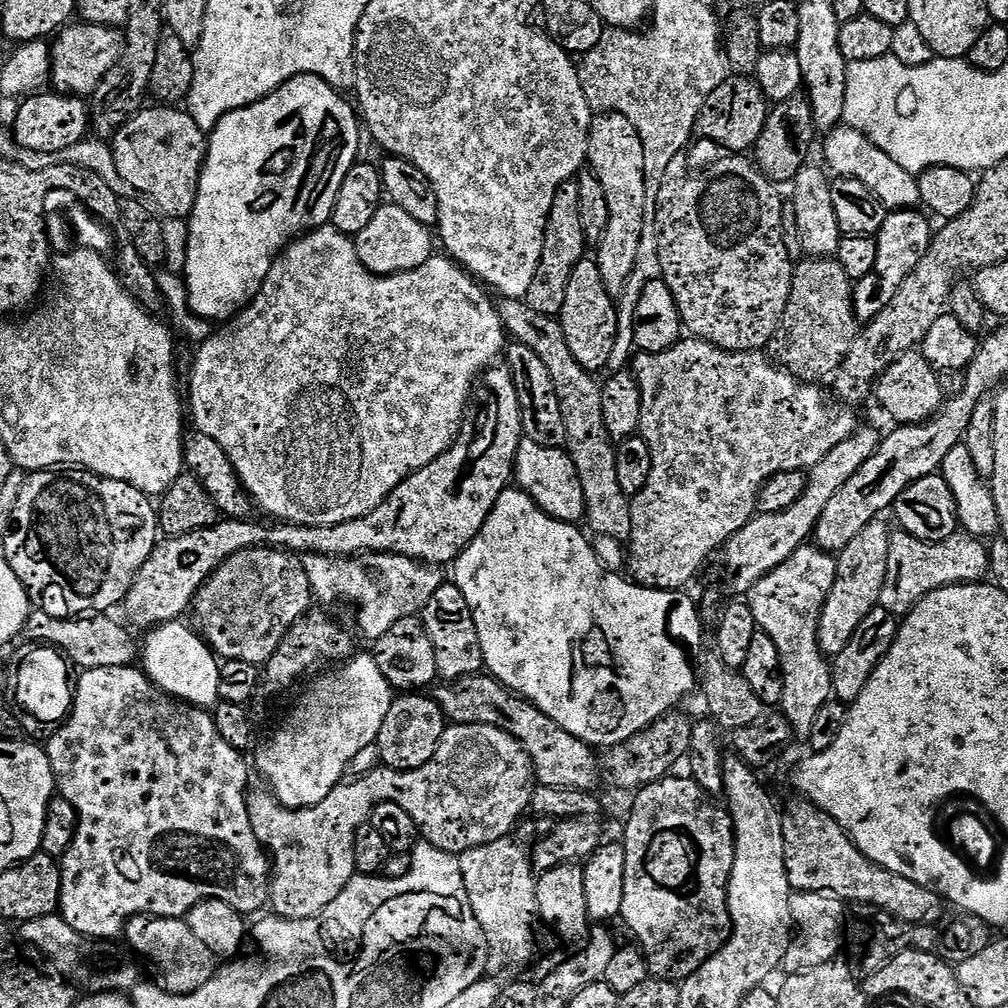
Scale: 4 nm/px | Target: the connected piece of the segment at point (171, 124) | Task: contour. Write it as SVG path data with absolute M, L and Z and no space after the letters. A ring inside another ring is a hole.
M176 106L148 107L141 107L111 137L114 166L133 193L147 198L157 209L160 207L165 217L184 220L192 215L196 201L200 171L208 149L206 133L187 110Z

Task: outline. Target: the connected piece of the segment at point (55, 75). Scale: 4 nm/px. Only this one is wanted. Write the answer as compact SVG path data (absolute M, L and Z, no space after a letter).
M72 22L60 28L55 40L56 45L53 43L50 48L50 84L65 96L91 97L98 82L119 62L124 49L121 29L107 24Z

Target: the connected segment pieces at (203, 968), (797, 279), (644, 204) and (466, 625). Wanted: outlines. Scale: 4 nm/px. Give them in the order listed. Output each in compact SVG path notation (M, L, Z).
M158 916L147 921L148 924L143 928L143 923L136 922L127 929L126 940L132 943L132 948L152 967L154 983L162 990L166 990L175 996L185 996L191 992L196 992L206 981L212 977L213 972L217 971L218 960L213 956L211 950L198 939L194 930L190 930L187 919L184 918L166 918Z
M834 258L801 261L793 267L788 305L767 351L791 376L805 382L820 382L824 375L827 377L838 371L858 335L856 311L852 305L854 281Z
M617 112L593 115L588 131L588 158L592 175L602 182L610 218L594 259L608 291L619 294L625 291L630 274L637 268L640 256L640 239L644 236L644 211L650 208L650 189L644 181L644 151L642 138L630 118Z
M445 582L438 590L434 590L434 598L426 602L422 619L426 634L430 634L430 642L434 642L434 658L438 662L438 676L441 681L455 682L464 676L475 676L485 671L482 646L478 642L478 630L474 626L470 606L466 606L466 598L462 598L462 590L458 590L455 582Z

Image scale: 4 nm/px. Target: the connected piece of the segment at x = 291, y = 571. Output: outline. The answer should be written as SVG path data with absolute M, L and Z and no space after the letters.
M267 546L238 550L238 554L220 563L208 581L196 591L196 599L192 601L190 612L191 615L196 615L195 627L199 635L221 661L237 660L257 666L267 664L274 650L278 650L278 646L286 638L288 631L300 620L302 615L300 604L313 603L310 578L304 565L305 561L299 555Z

